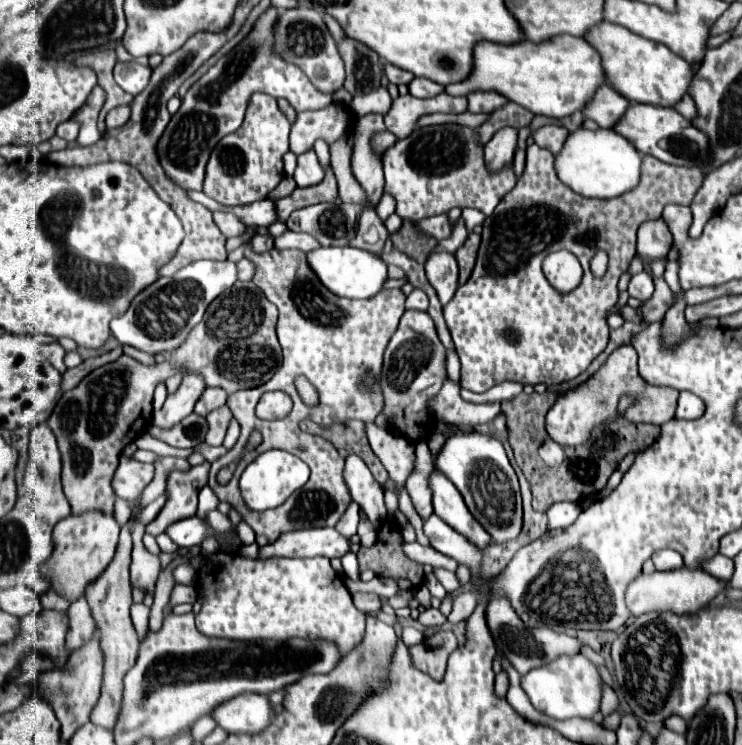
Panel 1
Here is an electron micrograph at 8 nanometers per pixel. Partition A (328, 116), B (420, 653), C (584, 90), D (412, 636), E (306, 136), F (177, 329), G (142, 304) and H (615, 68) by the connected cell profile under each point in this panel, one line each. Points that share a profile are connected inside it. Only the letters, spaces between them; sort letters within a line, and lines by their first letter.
A E
B
C
D
F G
H

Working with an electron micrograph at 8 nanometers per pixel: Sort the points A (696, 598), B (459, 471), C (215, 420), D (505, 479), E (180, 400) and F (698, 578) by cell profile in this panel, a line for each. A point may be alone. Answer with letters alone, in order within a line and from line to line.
A F
B D
C
E

